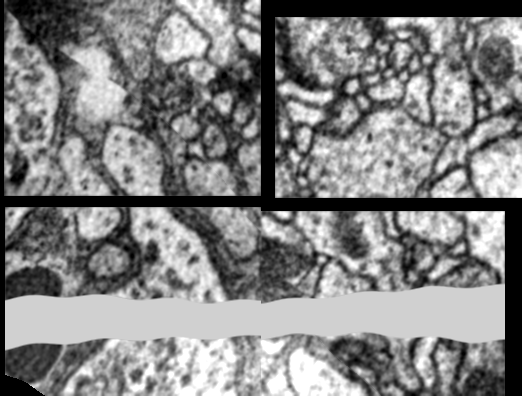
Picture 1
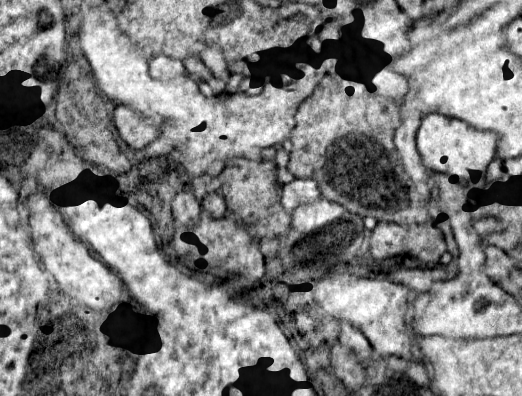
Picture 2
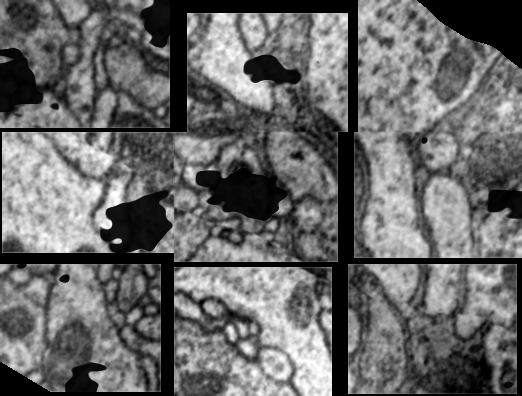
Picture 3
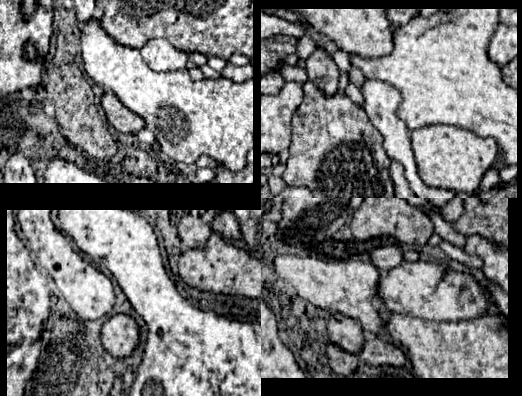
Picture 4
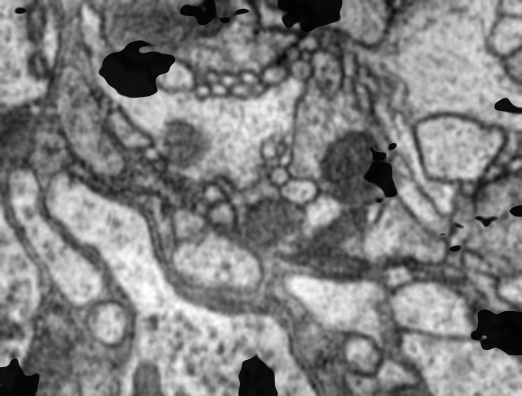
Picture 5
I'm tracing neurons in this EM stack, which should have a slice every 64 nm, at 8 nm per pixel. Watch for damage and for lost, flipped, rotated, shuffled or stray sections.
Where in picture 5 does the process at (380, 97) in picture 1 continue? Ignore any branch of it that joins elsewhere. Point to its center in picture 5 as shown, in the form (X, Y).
(211, 138)

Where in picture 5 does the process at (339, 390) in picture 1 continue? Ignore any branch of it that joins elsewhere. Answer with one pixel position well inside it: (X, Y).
(343, 305)

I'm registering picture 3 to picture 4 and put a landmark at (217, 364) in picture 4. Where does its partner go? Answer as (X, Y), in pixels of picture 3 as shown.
(378, 85)

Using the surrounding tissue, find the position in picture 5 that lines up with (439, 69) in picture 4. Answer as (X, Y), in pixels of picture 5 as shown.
(444, 60)

